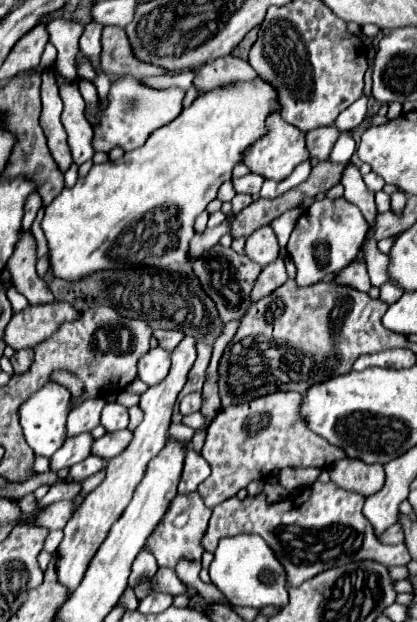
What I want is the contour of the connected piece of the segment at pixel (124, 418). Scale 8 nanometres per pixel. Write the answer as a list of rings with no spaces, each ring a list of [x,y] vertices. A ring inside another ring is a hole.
[[[112,402],[102,410],[102,426],[106,426],[106,432],[122,430],[128,426],[128,408],[120,402]]]

